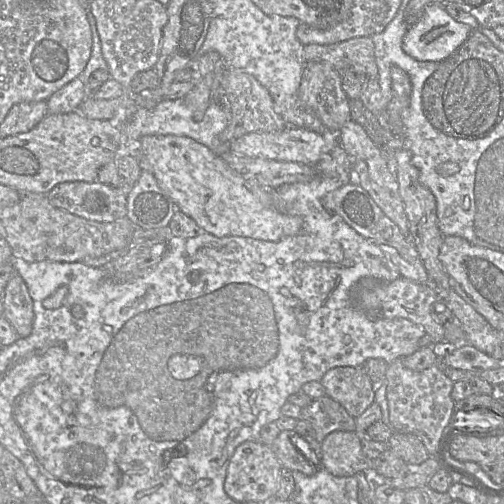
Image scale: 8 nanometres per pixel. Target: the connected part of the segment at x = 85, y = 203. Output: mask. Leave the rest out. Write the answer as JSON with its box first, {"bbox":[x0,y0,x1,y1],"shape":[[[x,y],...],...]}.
{"bbox":[47,181,126,222],"shape":[[[99,181],[62,182],[53,187],[47,198],[57,208],[96,222],[126,217],[126,192]]]}

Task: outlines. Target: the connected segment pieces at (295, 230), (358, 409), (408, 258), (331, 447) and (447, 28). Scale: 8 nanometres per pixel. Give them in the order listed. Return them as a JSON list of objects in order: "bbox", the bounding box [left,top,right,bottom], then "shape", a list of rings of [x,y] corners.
[{"bbox":[140,135,303,242],"shape":[[[178,135],[143,136],[140,139],[142,168],[149,169],[159,186],[180,210],[191,217],[204,231],[222,238],[246,237],[277,242],[298,234],[303,226],[302,218],[280,213],[273,203],[273,192],[255,181],[248,180],[233,171],[219,155],[195,140]]]},{"bbox":[320,367,375,418],"shape":[[[335,367],[328,370],[320,383],[326,390],[326,396],[340,403],[354,418],[359,417],[375,400],[375,385],[361,367]]]},{"bbox":[323,183,430,283],"shape":[[[348,183],[329,192],[323,198],[323,206],[329,212],[339,215],[363,238],[379,245],[396,265],[402,277],[418,283],[430,283],[429,275],[412,240],[400,232],[398,226],[381,211],[360,185]]]},{"bbox":[321,430,370,477],"shape":[[[341,430],[328,434],[321,443],[321,467],[337,477],[353,476],[369,470],[370,461],[362,451],[362,435]]]},{"bbox":[402,2,473,62],"shape":[[[433,2],[418,22],[408,27],[402,49],[418,61],[441,62],[469,37],[473,29],[455,21],[442,4]]]}]

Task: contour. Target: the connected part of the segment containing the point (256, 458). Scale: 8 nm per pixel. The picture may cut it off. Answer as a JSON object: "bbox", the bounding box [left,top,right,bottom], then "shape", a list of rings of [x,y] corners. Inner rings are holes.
{"bbox":[224,441,282,503],"shape":[[[245,441],[234,451],[227,467],[224,489],[237,503],[268,503],[279,489],[282,465],[272,448],[260,442]]]}

